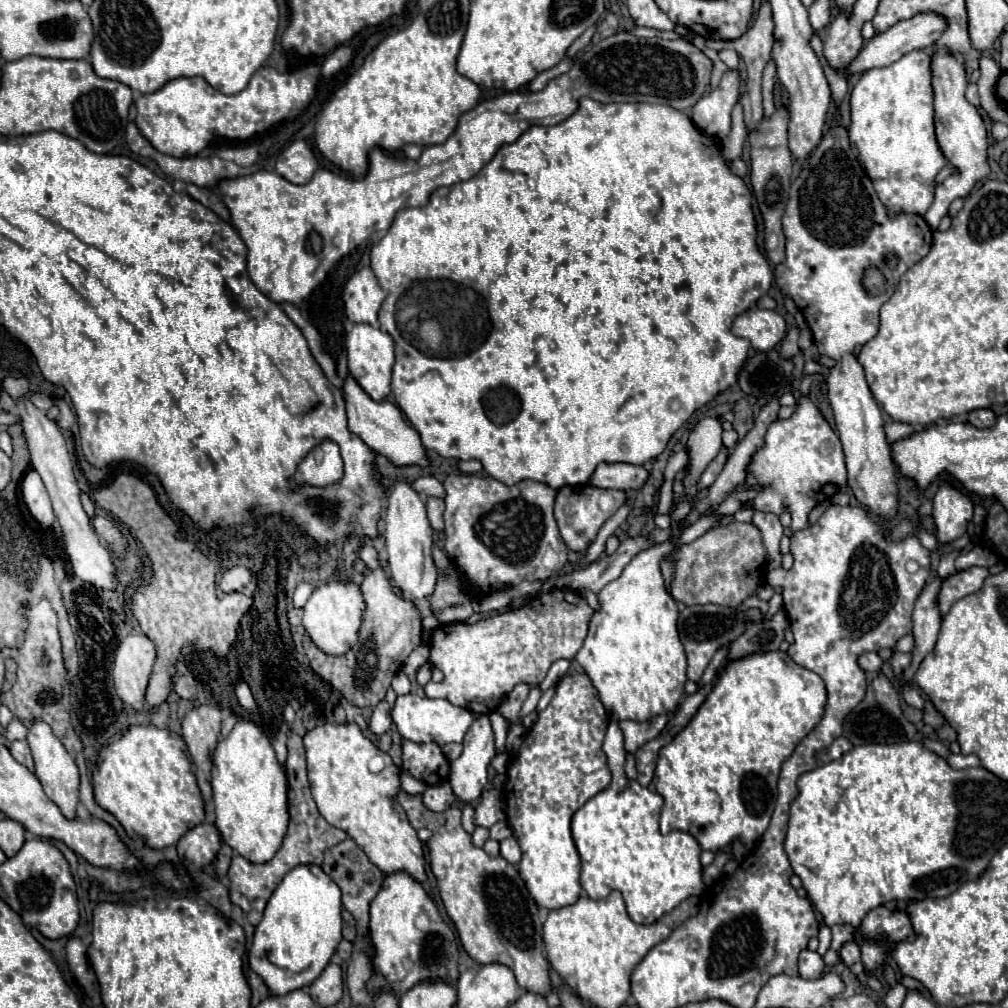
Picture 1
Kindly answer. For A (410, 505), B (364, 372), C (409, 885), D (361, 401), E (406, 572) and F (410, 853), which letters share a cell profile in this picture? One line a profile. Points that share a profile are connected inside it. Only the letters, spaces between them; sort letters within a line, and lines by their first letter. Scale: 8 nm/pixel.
A E
B
C
D
F

